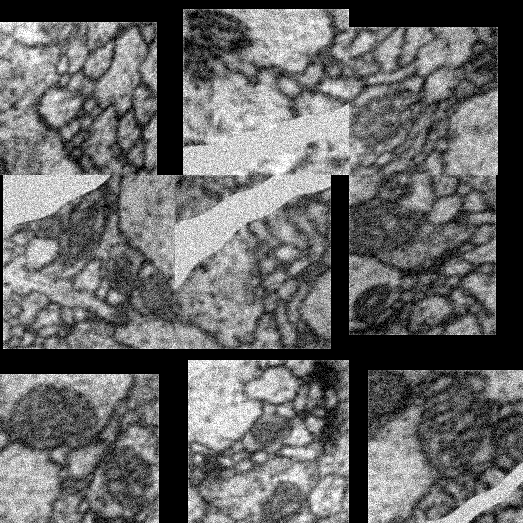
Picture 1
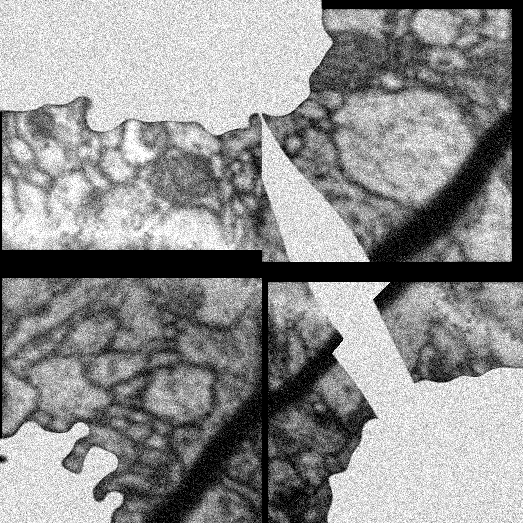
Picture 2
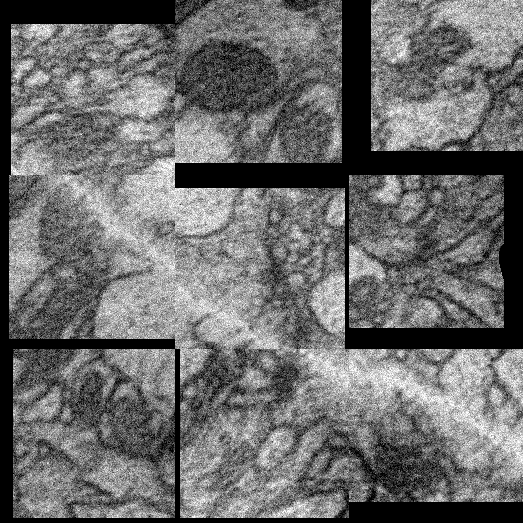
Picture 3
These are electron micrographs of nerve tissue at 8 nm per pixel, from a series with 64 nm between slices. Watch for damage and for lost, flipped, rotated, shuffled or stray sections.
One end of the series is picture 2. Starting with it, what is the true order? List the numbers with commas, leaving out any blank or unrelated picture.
2, 3, 1

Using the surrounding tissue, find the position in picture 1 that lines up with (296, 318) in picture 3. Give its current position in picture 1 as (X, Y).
(292, 335)

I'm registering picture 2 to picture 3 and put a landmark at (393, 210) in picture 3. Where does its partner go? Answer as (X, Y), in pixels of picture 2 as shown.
(131, 167)

